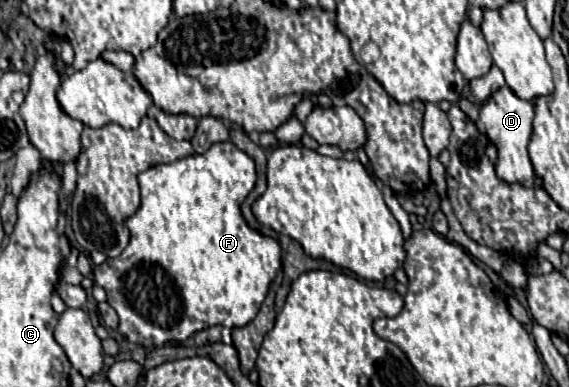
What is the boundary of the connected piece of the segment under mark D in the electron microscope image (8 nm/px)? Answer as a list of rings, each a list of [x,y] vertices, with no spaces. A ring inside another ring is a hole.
[[[503,86],[481,106],[479,122],[497,148],[495,172],[499,180],[507,184],[521,184],[525,188],[543,188],[543,180],[535,174],[527,154],[527,146],[533,132],[533,104],[517,98],[507,86]]]

